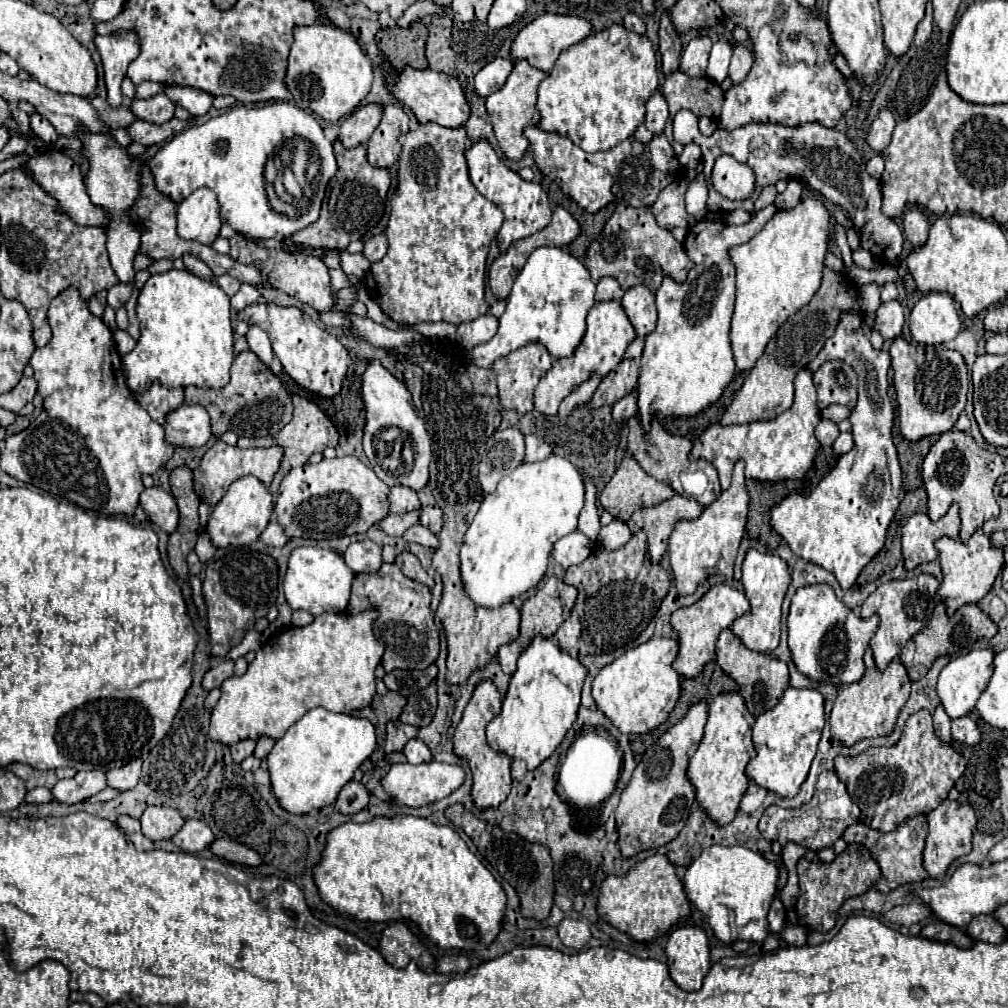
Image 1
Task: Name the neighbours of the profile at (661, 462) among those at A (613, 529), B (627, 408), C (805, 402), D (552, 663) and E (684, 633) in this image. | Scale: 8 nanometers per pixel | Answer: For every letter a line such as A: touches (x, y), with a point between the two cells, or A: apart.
A: apart
B: touches (630, 417)
C: touches (701, 458)
D: apart
E: apart

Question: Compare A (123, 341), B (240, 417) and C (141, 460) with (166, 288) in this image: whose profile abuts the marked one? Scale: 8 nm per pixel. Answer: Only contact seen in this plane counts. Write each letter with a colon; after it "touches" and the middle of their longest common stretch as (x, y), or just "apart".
A: touches (130, 351)
B: touches (219, 387)
C: touches (124, 375)

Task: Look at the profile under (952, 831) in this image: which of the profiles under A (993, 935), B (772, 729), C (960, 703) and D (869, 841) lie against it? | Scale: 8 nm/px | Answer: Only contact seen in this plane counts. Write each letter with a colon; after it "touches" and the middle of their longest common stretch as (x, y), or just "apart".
A: apart
B: apart
C: apart
D: touches (924, 847)

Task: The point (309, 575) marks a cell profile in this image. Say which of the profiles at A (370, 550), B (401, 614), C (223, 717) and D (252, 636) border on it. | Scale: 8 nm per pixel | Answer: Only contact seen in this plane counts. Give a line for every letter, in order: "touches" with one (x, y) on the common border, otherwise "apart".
A: touches (348, 565)
B: touches (350, 593)
C: touches (330, 612)
D: apart

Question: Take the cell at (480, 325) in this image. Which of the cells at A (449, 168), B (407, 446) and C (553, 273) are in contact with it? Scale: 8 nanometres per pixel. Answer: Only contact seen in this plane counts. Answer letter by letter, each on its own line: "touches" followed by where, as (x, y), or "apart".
A: touches (472, 319)
B: apart
C: touches (488, 340)

